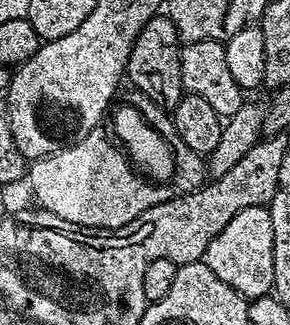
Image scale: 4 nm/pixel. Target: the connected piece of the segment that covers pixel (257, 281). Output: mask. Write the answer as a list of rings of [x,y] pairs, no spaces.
[[[251,207],[234,213],[226,229],[210,241],[202,261],[218,281],[226,281],[230,289],[245,299],[267,296],[273,290],[274,281],[274,225],[268,207]]]

